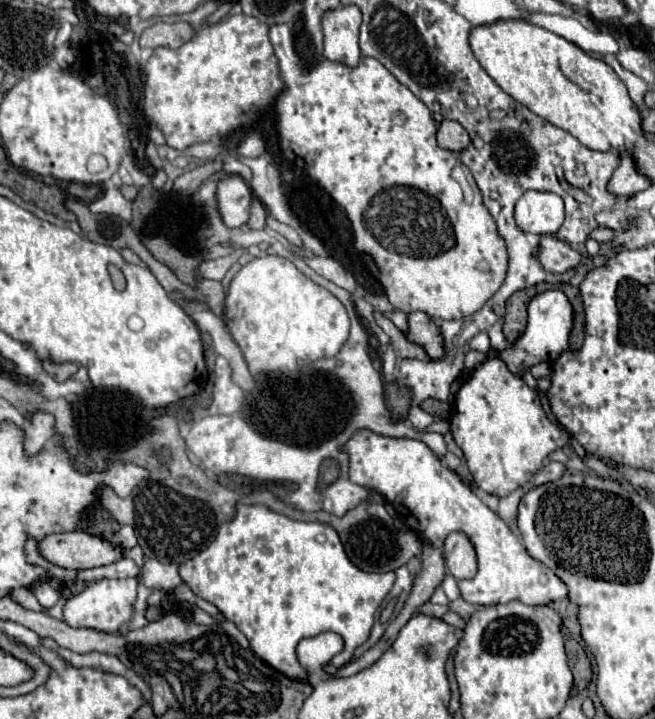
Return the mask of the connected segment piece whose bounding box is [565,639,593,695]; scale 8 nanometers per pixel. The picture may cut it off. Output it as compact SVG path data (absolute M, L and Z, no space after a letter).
M567 639L565 641L565 651L567 651L567 657L569 657L569 667L571 667L573 677L575 677L573 695L577 695L577 693L585 691L587 685L591 683L591 677L593 677L591 661L585 655L585 649L575 639Z

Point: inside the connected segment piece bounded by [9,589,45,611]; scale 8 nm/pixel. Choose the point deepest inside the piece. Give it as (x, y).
(24, 597)

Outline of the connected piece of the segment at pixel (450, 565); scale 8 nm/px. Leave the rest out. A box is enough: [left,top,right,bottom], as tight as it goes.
[443,533,477,579]

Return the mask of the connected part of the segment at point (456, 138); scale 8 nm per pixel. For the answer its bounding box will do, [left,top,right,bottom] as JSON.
[437,119,469,151]

